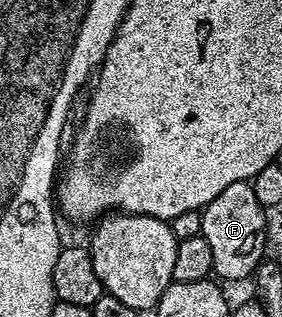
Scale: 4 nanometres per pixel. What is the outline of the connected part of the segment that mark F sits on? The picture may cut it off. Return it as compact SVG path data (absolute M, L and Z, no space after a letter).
M251 182L235 183L222 189L222 193L218 193L218 197L214 197L214 201L210 201L210 205L200 212L200 234L206 245L210 245L210 253L214 253L212 270L217 276L221 275L221 280L255 276L266 253L264 214L265 207L255 197Z

